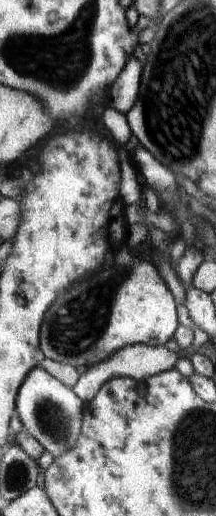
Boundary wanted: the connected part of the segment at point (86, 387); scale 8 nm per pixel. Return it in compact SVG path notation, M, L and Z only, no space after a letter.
M146 344L125 345L124 348L112 353L107 360L91 365L87 371L78 378L73 390L75 394L87 404L96 397L96 394L100 391L101 385L104 385L104 382L117 377L142 381L144 378L171 370L179 358L176 352L168 350L165 346L151 346Z

